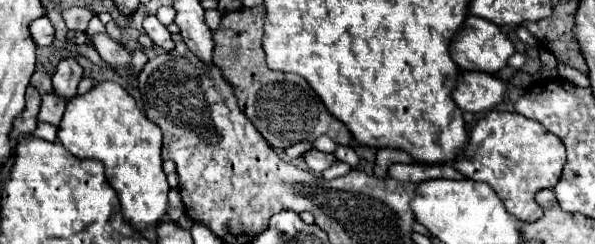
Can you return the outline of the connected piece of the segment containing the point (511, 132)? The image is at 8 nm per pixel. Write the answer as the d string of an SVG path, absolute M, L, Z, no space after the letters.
M489 111L473 127L469 149L455 159L453 167L467 179L489 183L511 215L531 223L543 215L543 209L535 201L535 193L541 189L553 189L561 177L565 167L565 145L561 145L561 139L535 119L527 119L519 113Z

